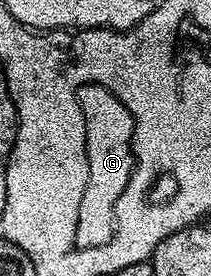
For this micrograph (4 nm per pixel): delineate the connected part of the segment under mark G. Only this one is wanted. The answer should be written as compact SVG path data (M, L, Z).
M86 87L80 93L86 109L88 119L88 141L90 141L90 155L92 155L92 183L88 185L88 191L84 195L82 203L82 218L88 219L92 213L104 213L100 226L87 226L86 235L78 234L78 243L72 245L74 251L81 253L83 249L99 247L113 240L112 232L116 229L116 220L120 221L122 214L117 210L120 199L128 191L138 167L136 161L140 155L134 155L132 151L132 137L126 145L126 139L130 135L130 119L126 111L120 107L120 103L108 95L106 91L98 87Z

